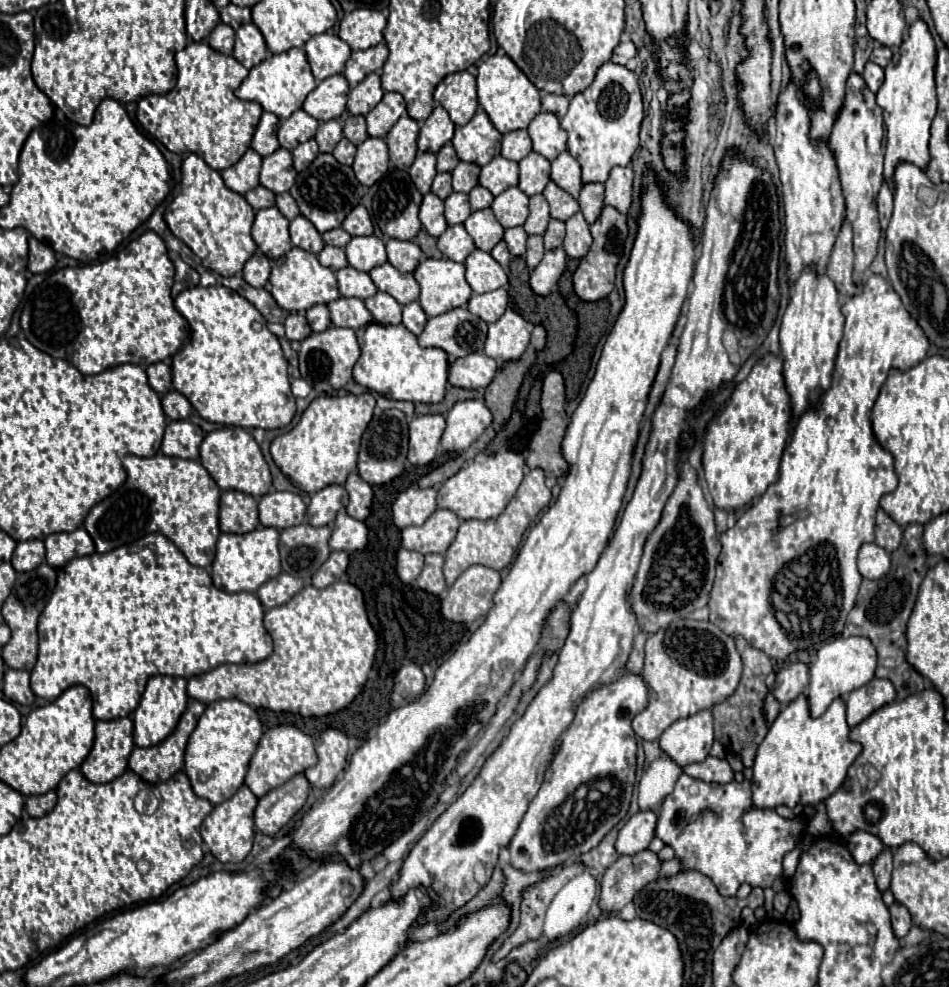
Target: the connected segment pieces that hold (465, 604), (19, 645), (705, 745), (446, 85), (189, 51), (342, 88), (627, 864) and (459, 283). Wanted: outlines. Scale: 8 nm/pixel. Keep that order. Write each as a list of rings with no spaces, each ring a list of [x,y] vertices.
[[[470,566],[450,586],[448,596],[442,602],[442,614],[452,622],[472,622],[486,616],[494,592],[500,586],[500,574],[486,566]]]
[[[46,562],[40,564],[32,572],[18,574],[10,596],[2,604],[2,616],[8,624],[8,628],[12,630],[10,642],[2,648],[2,658],[10,668],[32,672],[32,668],[36,664],[36,656],[38,656],[38,632],[36,632],[38,616],[44,610],[46,602],[50,600],[50,596],[54,592],[54,586],[56,586],[56,570],[52,566],[48,566]]]
[[[700,710],[688,718],[676,720],[660,736],[660,748],[680,766],[702,762],[712,746],[712,710]]]
[[[466,70],[448,74],[436,86],[434,100],[448,110],[454,124],[458,124],[458,126],[466,124],[478,108],[476,78]]]
[[[192,42],[176,52],[176,66],[178,82],[174,90],[162,96],[152,94],[138,102],[136,118],[140,126],[170,152],[194,152],[218,172],[230,168],[250,148],[262,114],[258,102],[244,102],[234,96],[234,90],[248,76],[248,70],[234,56],[220,54],[206,42]]]
[[[334,74],[326,80],[322,80],[316,90],[312,90],[304,102],[304,110],[316,118],[318,122],[340,118],[340,114],[346,110],[346,98],[348,98],[350,86],[342,74]]]
[[[652,850],[620,856],[602,876],[600,908],[606,914],[620,912],[648,882],[658,878],[660,866],[662,862]]]
[[[426,258],[414,270],[420,284],[420,306],[432,318],[452,308],[466,306],[470,300],[470,284],[464,278],[464,264],[448,258]]]

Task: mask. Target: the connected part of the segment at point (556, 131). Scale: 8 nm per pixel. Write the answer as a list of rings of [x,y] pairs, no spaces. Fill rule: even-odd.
[[[540,112],[528,126],[528,134],[534,144],[534,152],[542,154],[548,160],[554,160],[560,152],[566,150],[566,130],[560,126],[560,120],[550,112]]]

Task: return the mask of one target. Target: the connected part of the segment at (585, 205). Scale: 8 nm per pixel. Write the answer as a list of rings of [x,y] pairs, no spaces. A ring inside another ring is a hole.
[[[598,182],[584,184],[578,204],[580,204],[580,212],[584,214],[586,222],[594,224],[604,208],[604,184],[598,184]]]

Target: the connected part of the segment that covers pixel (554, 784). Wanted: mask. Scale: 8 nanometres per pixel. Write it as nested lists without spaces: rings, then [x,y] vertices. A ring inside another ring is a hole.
[[[624,672],[620,680],[600,686],[590,692],[578,706],[572,724],[558,740],[558,750],[550,760],[544,782],[538,794],[528,804],[528,810],[518,826],[516,836],[510,840],[510,864],[522,872],[538,872],[564,864],[574,854],[584,854],[598,846],[598,842],[626,816],[636,776],[636,736],[630,726],[632,718],[648,704],[648,686],[640,674]]]

